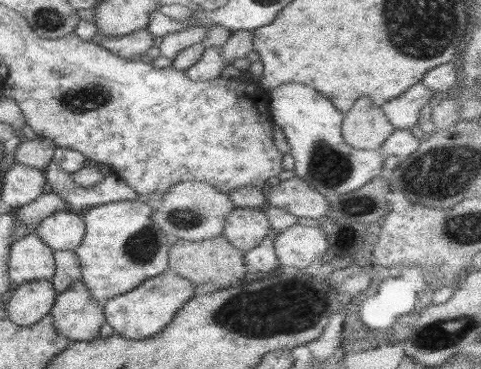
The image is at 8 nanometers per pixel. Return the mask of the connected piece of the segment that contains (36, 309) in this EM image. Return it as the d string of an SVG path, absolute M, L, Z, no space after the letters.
M48 280L20 284L6 304L7 319L16 326L32 326L49 314L56 295Z

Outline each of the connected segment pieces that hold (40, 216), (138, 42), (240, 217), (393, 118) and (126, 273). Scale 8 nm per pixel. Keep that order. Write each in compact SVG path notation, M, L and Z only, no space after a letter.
M48 190L32 203L14 210L13 213L17 217L18 225L28 225L29 229L35 233L40 221L56 212L67 211L68 208L64 198L61 198L58 193Z
M147 28L124 36L94 36L92 42L106 48L123 59L138 57L154 46L154 38Z
M239 208L225 219L222 237L236 250L246 252L261 244L271 229L262 208Z
M420 82L379 107L395 129L410 130L414 124L418 124L422 107L430 104L432 97L435 97L435 93Z
M138 198L134 201L124 200L97 205L82 213L85 234L74 252L78 256L80 280L96 302L103 304L109 298L124 294L144 283L144 280L159 276L169 270L168 248L173 242L164 238L150 221L152 212L153 203L145 198Z

